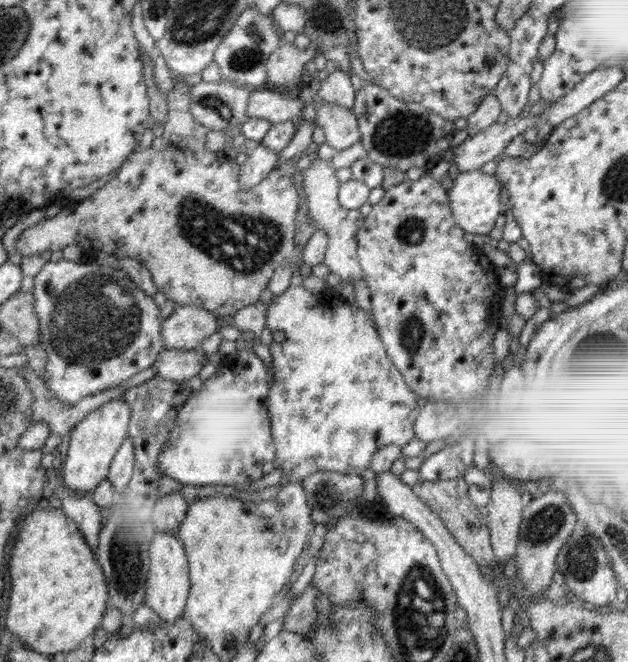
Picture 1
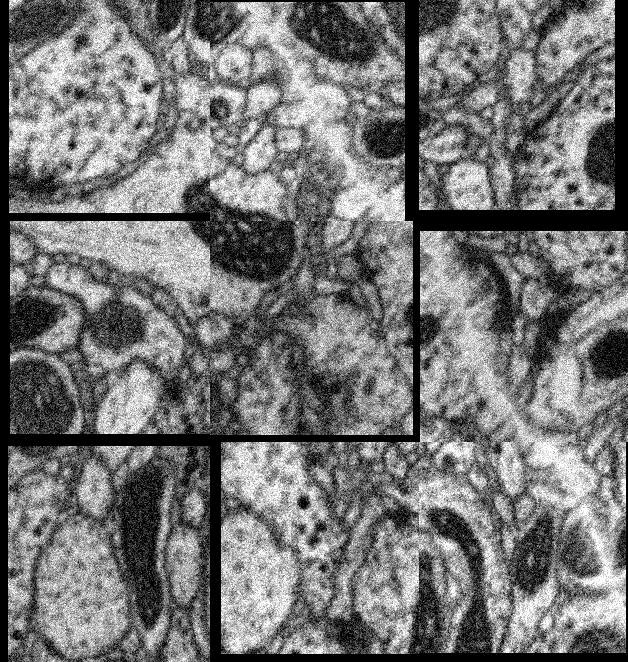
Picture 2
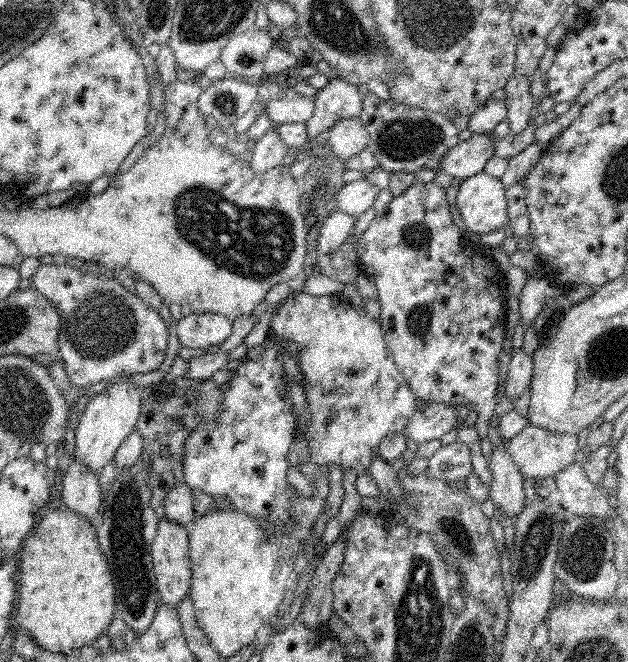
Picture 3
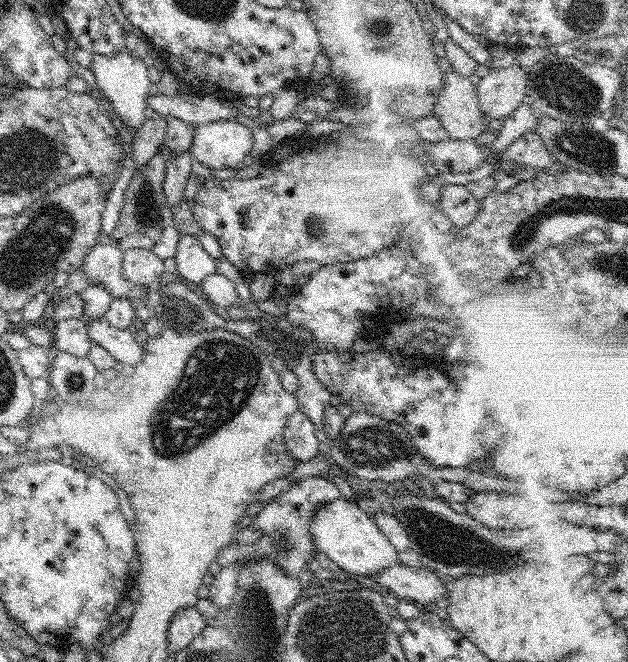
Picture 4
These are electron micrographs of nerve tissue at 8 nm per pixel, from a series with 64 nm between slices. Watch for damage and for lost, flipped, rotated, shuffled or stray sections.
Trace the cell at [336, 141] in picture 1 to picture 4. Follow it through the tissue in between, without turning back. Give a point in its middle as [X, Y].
[142, 266]

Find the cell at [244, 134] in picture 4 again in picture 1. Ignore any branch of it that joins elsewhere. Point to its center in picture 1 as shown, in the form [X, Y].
[475, 197]

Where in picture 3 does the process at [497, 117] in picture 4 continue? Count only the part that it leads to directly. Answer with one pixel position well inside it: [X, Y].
[580, 496]

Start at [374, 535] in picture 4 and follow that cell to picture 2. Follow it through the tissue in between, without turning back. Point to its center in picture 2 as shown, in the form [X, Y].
[126, 409]

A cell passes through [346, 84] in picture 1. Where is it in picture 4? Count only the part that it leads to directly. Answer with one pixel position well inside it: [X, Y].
[103, 265]

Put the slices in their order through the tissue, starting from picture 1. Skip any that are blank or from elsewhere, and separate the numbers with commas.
1, 3, 2, 4

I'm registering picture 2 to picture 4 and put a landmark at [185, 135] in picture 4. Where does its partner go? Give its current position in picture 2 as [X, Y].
[475, 152]

